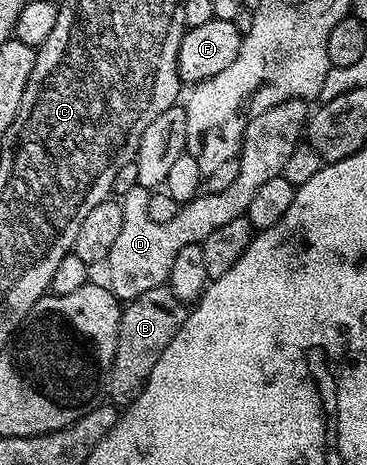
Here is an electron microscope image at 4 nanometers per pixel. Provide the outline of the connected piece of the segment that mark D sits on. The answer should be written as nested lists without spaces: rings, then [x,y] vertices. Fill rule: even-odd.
[[[286,100],[277,102],[277,106],[269,106],[265,114],[257,114],[249,122],[243,135],[243,144],[237,157],[239,173],[231,183],[229,190],[221,194],[209,194],[204,191],[193,199],[186,201],[180,207],[177,218],[169,222],[153,222],[149,218],[149,198],[151,192],[135,184],[121,198],[123,205],[123,221],[117,242],[113,242],[113,250],[109,250],[105,261],[107,280],[113,295],[121,302],[126,302],[145,294],[145,290],[153,290],[157,286],[167,284],[171,279],[173,258],[177,258],[177,250],[190,244],[202,244],[213,230],[233,222],[233,218],[247,215],[249,201],[253,194],[269,178],[282,176],[285,161],[293,154],[293,150],[304,139],[307,121],[309,119],[308,101]]]

